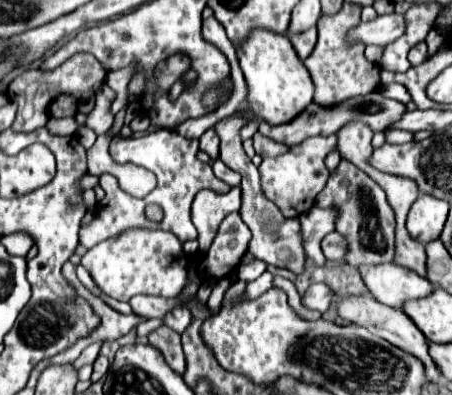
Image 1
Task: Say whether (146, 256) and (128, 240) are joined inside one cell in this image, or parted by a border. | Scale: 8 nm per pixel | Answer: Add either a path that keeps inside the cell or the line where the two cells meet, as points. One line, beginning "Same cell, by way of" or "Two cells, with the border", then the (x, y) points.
Same cell, by way of (137, 250)

